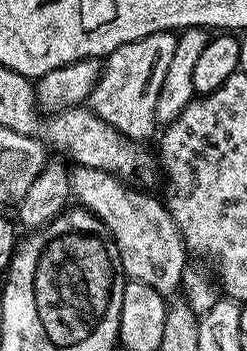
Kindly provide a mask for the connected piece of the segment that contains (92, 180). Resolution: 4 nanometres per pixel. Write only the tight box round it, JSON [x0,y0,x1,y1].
[71,167,187,295]

